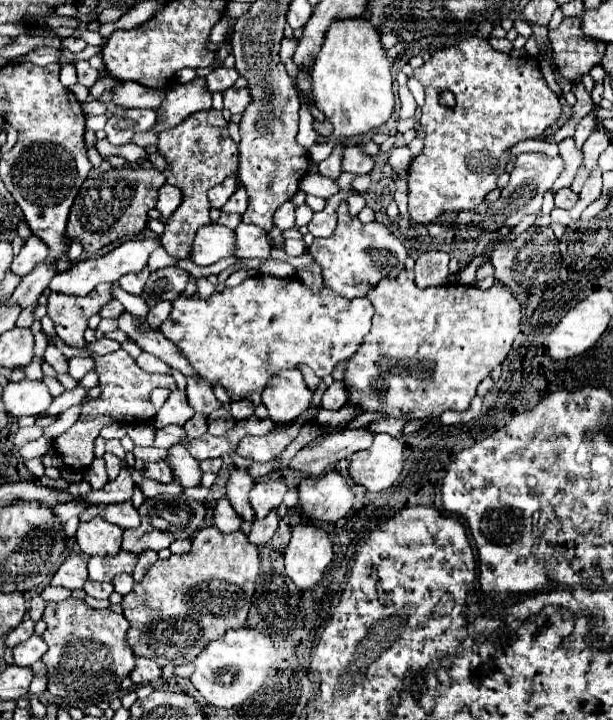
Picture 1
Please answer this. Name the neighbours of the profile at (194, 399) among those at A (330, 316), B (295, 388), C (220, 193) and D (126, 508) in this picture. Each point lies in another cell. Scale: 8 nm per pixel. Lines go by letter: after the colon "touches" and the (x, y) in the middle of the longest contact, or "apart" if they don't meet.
A: touches (206, 380)
B: apart
C: apart
D: apart

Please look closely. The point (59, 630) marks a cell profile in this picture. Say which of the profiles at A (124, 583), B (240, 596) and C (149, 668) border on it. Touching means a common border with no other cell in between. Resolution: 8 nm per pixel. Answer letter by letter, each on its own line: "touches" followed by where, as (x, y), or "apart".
A: apart
B: touches (127, 633)
C: touches (134, 666)

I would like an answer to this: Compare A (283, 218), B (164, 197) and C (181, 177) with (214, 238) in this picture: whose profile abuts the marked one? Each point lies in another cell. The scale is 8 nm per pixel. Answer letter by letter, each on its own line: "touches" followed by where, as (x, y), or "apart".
A: apart
B: apart
C: touches (194, 236)

